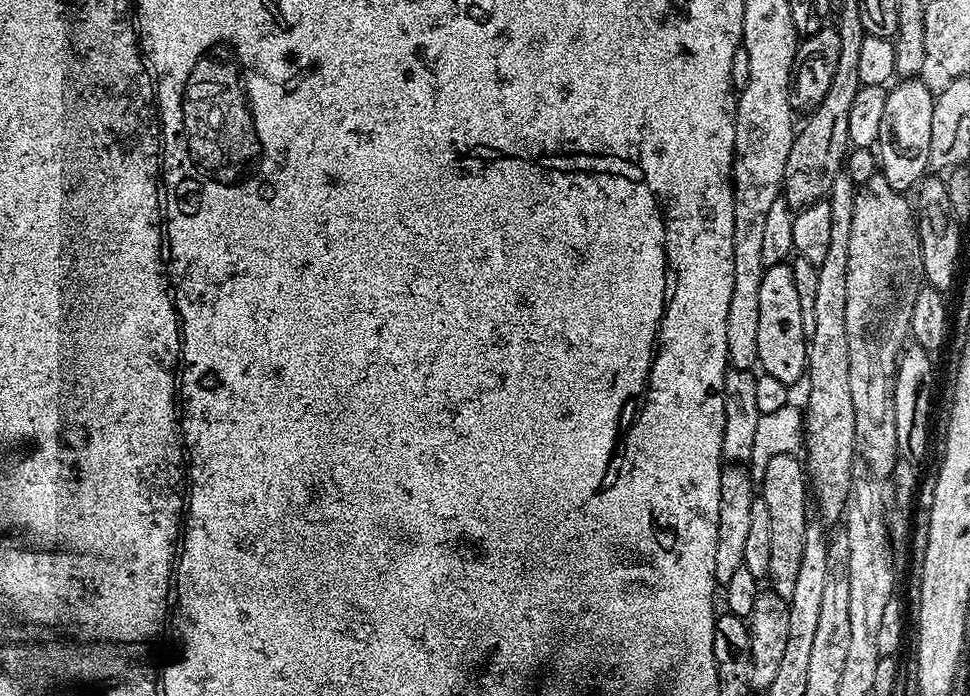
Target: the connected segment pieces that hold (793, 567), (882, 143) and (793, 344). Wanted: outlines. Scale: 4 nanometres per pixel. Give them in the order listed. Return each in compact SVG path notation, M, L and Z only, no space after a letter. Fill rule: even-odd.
M784 453L772 458L763 480L759 481L758 492L770 514L770 588L788 601L790 594L794 594L794 585L802 563L802 546L806 546L805 526L810 520L810 484L801 457Z
M906 78L898 86L889 89L885 113L876 146L880 174L890 186L907 193L922 180L929 169L931 119L933 118L935 93L920 78Z
M785 262L765 268L762 287L758 293L758 364L763 375L778 378L778 382L789 386L795 386L799 380L801 383L808 371L808 338L802 326L802 305L798 299L798 290L794 286L794 270L791 263Z

